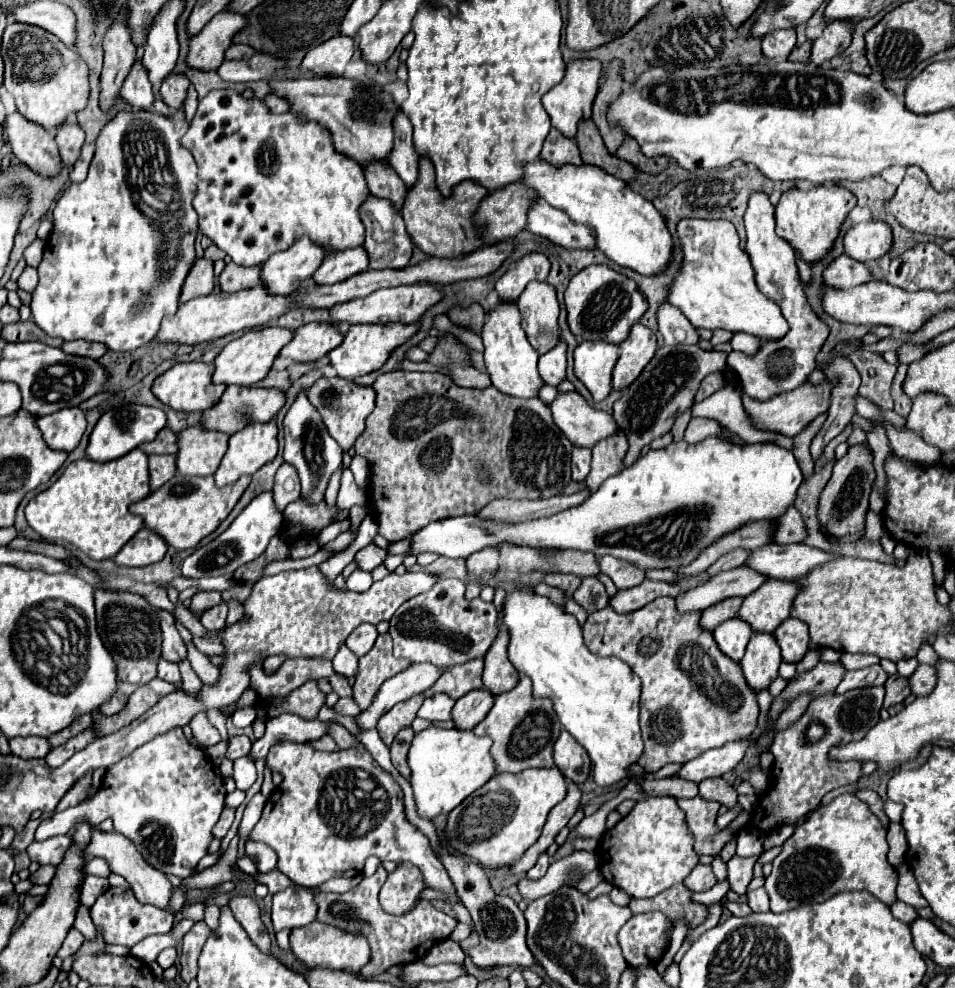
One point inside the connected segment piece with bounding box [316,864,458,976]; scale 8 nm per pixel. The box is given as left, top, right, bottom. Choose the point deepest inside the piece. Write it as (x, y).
(391, 937)

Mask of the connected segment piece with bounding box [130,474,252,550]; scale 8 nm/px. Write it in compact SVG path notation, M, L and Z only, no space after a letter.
M176 474L170 482L166 482L160 490L152 492L140 502L130 506L130 512L144 518L144 526L158 532L172 548L186 550L184 546L198 546L202 538L212 534L232 512L240 496L250 484L250 476L242 476L238 482L228 484L224 488L216 486L212 476L180 476Z

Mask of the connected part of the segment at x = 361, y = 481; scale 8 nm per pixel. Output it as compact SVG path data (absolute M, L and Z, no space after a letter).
M356 454L352 458L350 469L354 475L354 479L357 485L362 489L366 489L366 486L368 486L368 482L370 482L370 470L366 459Z

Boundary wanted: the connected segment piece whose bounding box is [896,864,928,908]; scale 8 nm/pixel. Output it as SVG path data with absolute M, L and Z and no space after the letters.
M902 864L896 868L896 872L898 872L898 898L904 904L910 904L914 908L926 908L928 902L924 900L924 896L920 896L920 890L916 886L916 880L914 880L910 868L906 864Z

